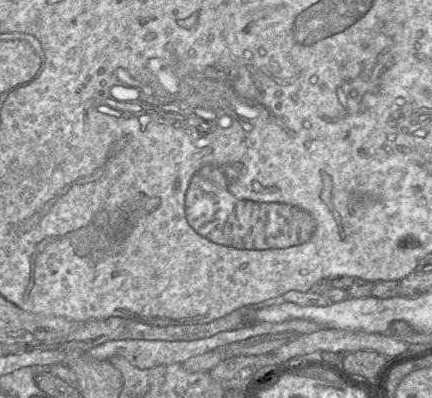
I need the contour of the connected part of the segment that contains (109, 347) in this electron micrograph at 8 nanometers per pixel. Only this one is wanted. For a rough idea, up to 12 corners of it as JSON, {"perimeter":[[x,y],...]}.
{"perimeter":[[304,319],[256,322],[191,341],[111,340],[88,351],[120,355],[149,369],[247,338],[282,332],[310,334],[322,327]]}

